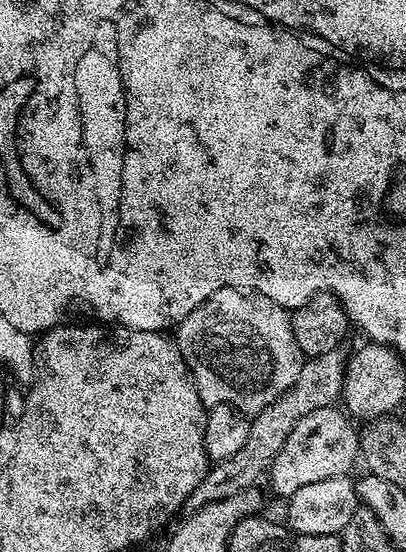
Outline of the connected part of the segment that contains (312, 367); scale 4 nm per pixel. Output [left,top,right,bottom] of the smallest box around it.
[185,347,347,511]

